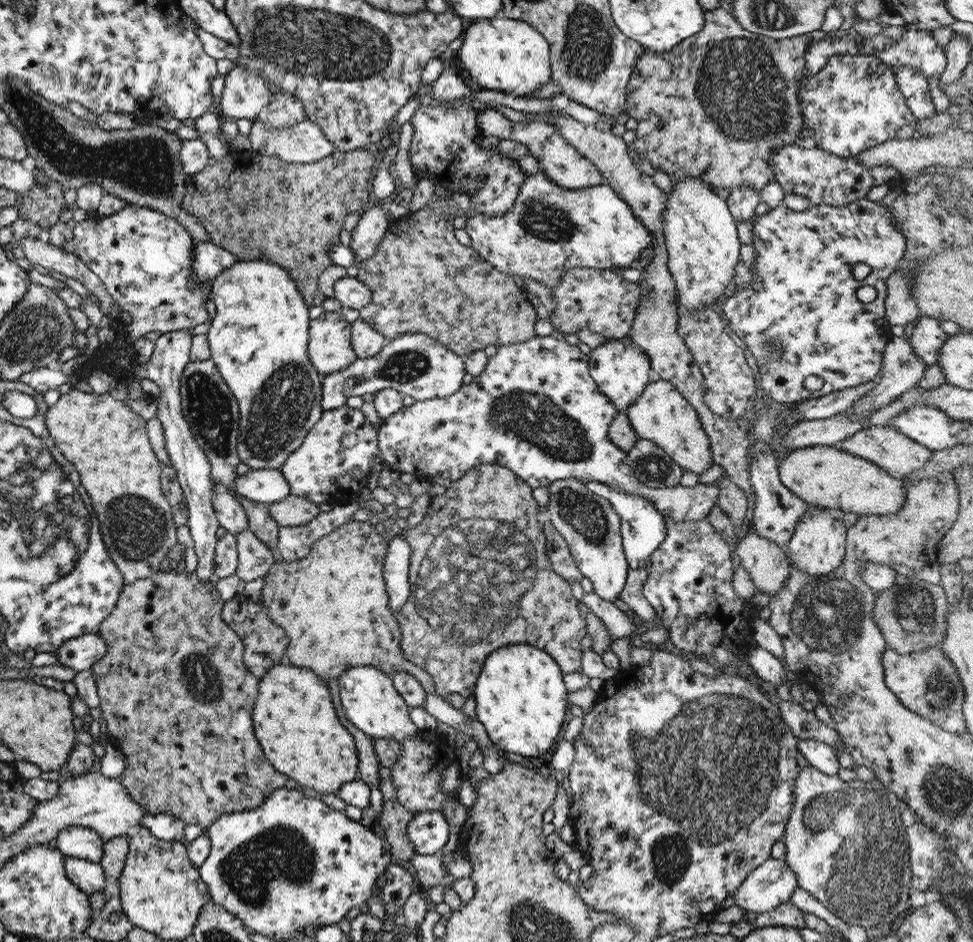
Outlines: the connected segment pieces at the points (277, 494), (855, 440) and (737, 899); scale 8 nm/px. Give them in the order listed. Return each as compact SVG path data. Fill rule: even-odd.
M250 469L234 481L233 491L247 500L265 504L279 502L289 494L289 486L280 469Z
M869 425L865 429L861 429L861 431L855 431L849 437L843 437L839 441L837 450L843 450L843 452L847 452L851 456L859 456L863 460L868 460L896 479L909 476L915 470L919 470L921 466L925 466L925 462L931 458L932 451L911 440L911 438L907 438L901 432L897 432L895 428L889 428L885 425Z
M770 856L745 876L731 897L735 906L746 915L753 915L788 903L795 888L795 873L787 867L783 858Z

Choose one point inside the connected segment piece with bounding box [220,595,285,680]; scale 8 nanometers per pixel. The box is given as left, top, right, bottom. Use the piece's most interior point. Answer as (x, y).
(264, 642)

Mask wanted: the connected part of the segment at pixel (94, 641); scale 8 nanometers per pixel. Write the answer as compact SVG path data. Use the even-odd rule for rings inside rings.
M97 632L85 633L66 640L57 648L55 664L68 666L74 672L81 672L97 662L105 654L105 650L107 650L107 645L103 637L99 637Z

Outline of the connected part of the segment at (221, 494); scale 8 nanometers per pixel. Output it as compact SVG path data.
M215 488L211 491L211 508L215 512L218 526L225 532L235 534L248 528L248 522L241 504L224 489Z

